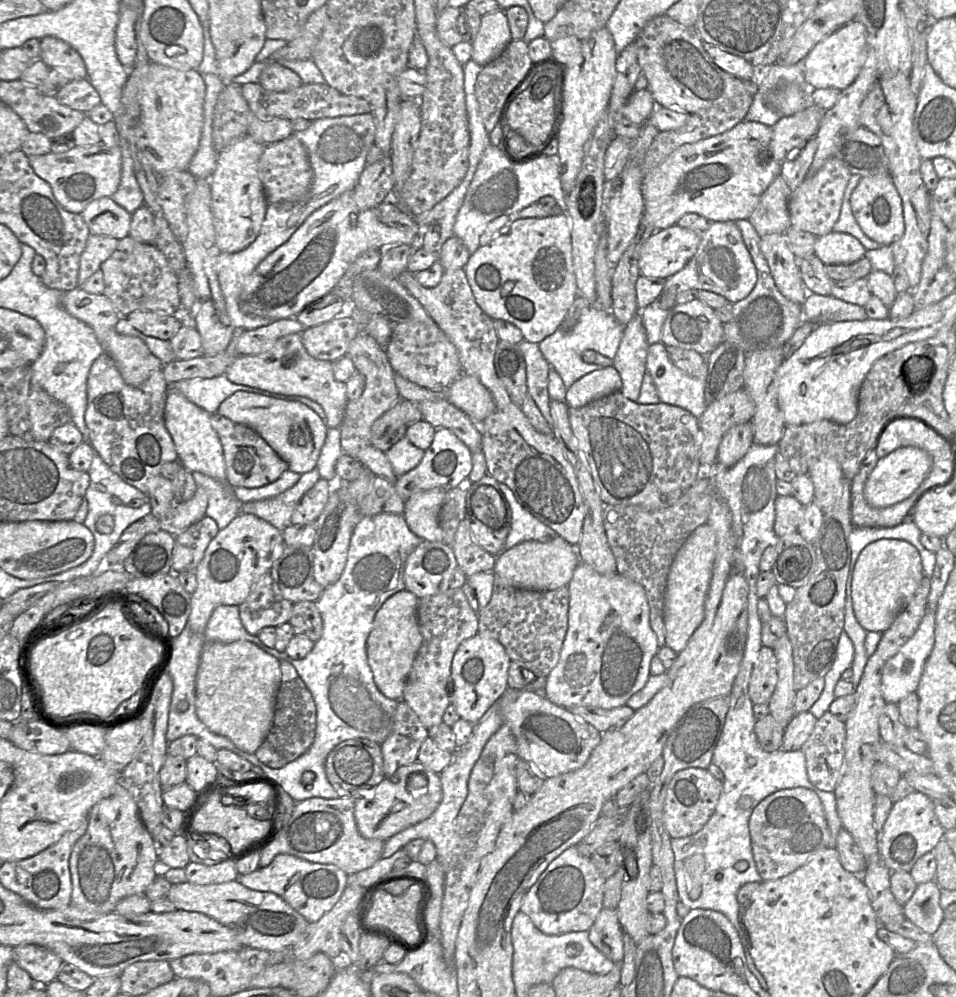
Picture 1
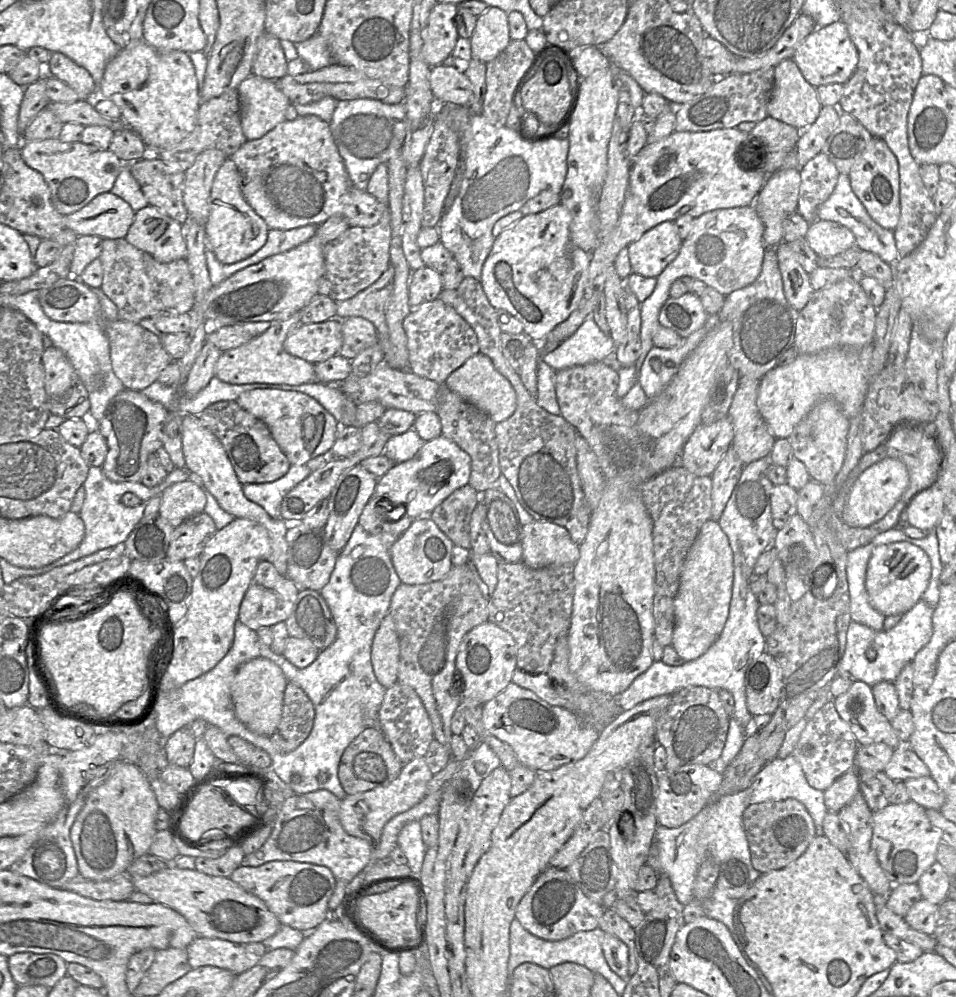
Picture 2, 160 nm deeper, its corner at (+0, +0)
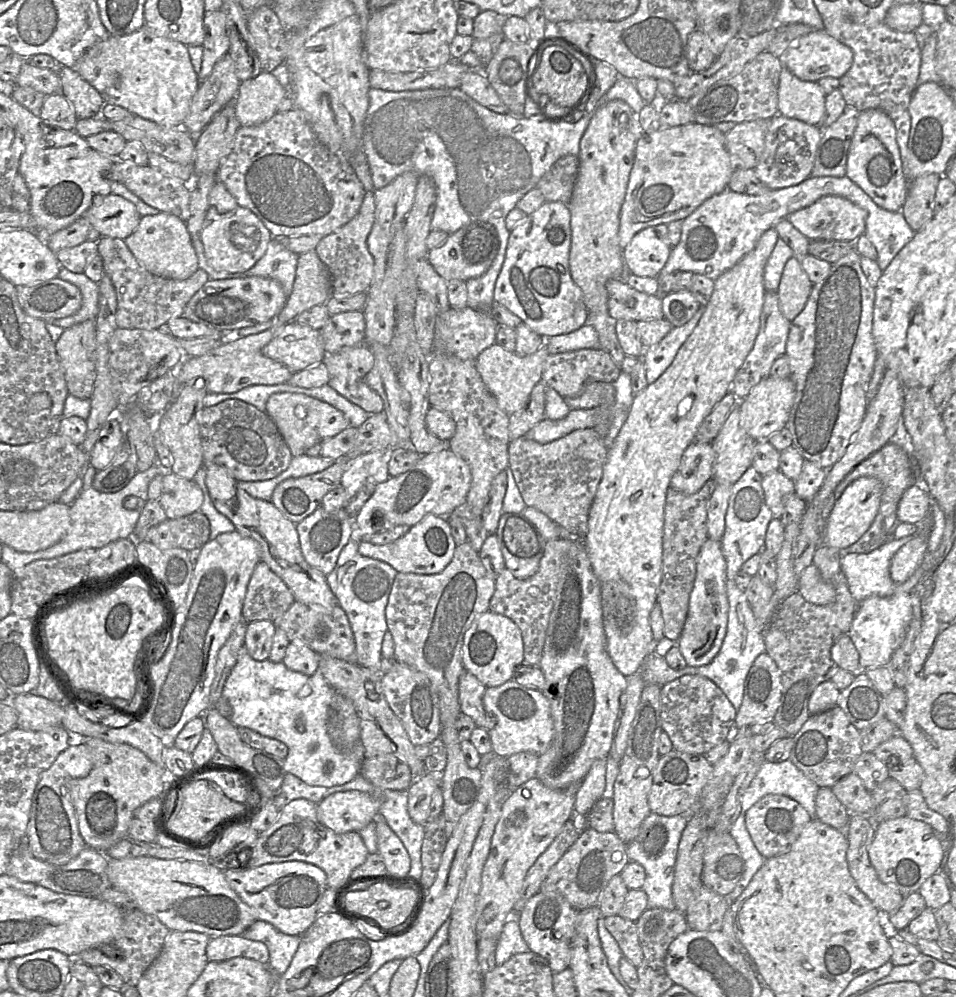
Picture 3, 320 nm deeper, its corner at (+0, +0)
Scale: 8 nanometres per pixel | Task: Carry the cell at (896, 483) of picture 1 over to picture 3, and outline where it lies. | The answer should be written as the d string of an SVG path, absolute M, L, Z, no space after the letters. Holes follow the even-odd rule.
M861 477L849 484L840 498L835 501L827 519L822 545L843 549L857 542L875 519L880 504L881 492L881 482L874 477Z

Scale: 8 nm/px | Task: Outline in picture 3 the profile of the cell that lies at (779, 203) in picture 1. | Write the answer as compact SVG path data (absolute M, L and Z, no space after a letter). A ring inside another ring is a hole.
M775 228L768 229L753 250L715 280L713 293L697 326L671 365L655 382L634 396L627 419L608 448L602 477L588 513L585 547L593 572L601 585L607 651L616 668L625 677L641 668L659 642L653 637L650 613L657 602L662 580L664 508L671 477L679 466L683 452L695 441L698 427L704 418L731 391L733 378L754 345L766 293L764 268L778 238Z

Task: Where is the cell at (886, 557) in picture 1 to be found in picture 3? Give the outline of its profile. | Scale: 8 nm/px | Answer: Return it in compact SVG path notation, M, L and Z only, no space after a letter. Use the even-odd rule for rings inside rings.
M915 537L903 545L894 555L890 566L890 577L896 584L906 582L923 563L928 551L926 537Z

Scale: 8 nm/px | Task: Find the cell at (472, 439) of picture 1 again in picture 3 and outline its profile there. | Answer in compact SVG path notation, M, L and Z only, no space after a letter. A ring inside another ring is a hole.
M366 343L344 347L334 353L326 353L322 363L327 368L329 374L328 385L330 387L350 402L361 407L369 415L383 413L382 398L366 382L366 377L374 365L373 354Z

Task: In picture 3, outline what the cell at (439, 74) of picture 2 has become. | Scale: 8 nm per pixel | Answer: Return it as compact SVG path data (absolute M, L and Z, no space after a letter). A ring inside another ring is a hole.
M474 71L467 72L459 88L489 110L500 114L508 113L508 108L491 86L484 73L476 73Z

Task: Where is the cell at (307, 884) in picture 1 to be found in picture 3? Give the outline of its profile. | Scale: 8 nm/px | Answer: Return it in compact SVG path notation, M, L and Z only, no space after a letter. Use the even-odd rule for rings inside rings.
M303 861L264 864L252 869L224 871L230 887L253 911L256 920L266 921L288 935L301 936L318 917L318 905L328 888L326 873Z

